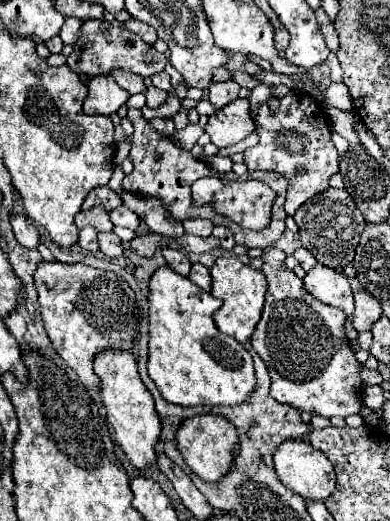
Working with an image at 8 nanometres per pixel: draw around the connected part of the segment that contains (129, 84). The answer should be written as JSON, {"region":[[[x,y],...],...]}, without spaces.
{"region":[[[111,72],[111,76],[129,94],[143,94],[143,92],[147,92],[147,86],[143,82],[143,76],[139,76],[139,74],[131,74],[131,72]]]}

